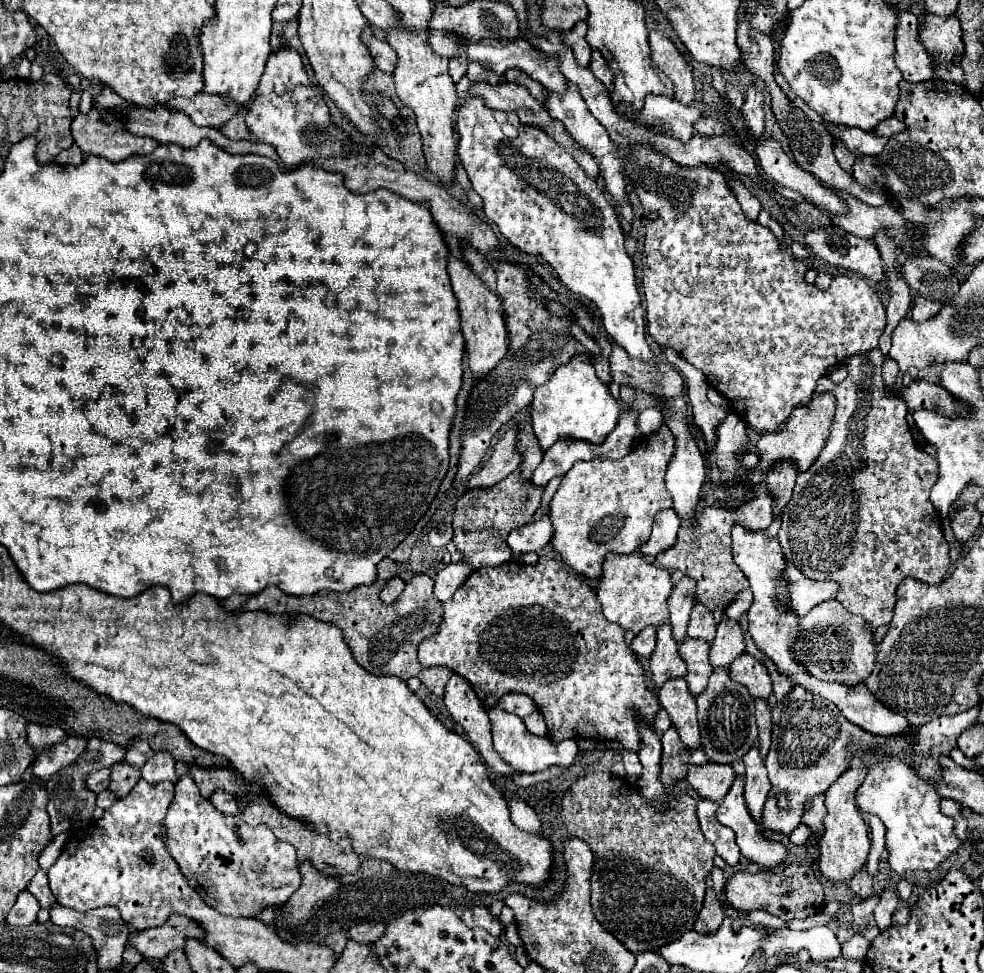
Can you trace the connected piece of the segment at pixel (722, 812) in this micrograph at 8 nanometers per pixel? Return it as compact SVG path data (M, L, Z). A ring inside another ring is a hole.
M735 775L731 789L727 791L725 799L719 803L717 821L735 831L741 855L749 859L751 863L771 869L771 867L777 867L785 859L787 855L785 845L763 839L759 833L759 825L749 815L745 799L743 799L743 777L741 775Z

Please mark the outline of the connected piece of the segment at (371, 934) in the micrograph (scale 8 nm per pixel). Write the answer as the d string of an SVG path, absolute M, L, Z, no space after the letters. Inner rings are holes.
M369 921L369 923L359 923L359 925L353 925L351 929L345 931L345 935L355 941L355 943L373 943L379 939L379 935L383 935L385 931L385 923L375 923L375 921Z

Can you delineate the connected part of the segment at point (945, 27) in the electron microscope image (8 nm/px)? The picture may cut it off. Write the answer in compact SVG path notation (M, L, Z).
M925 15L925 23L921 29L921 43L935 51L933 65L935 65L935 79L951 81L963 85L965 75L961 69L963 57L963 31L961 23L955 15L939 17L939 15Z

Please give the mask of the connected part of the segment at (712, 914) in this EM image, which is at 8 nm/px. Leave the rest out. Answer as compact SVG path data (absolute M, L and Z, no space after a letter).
M707 877L707 891L705 891L705 903L703 903L703 909L695 921L695 929L699 933L711 933L711 931L717 931L721 921L725 919L725 913L723 913L723 907L721 903L717 901L717 895L713 891L713 883L709 881Z

